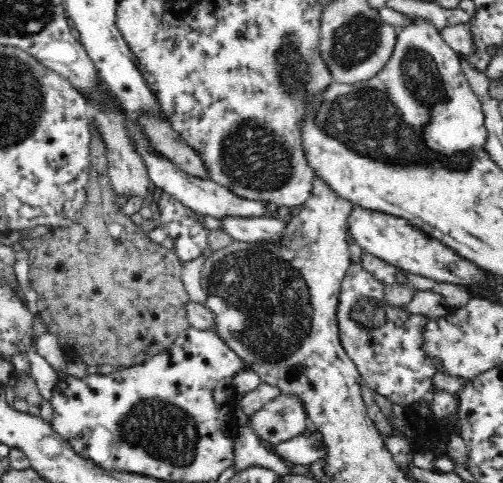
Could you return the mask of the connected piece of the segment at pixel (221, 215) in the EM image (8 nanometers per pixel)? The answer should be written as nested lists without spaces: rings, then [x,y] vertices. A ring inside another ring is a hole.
[[[132,119],[130,120],[130,128],[133,135],[135,135],[138,151],[146,162],[149,181],[152,181],[158,189],[171,193],[176,199],[181,200],[184,205],[203,215],[210,215],[214,219],[236,218],[239,221],[251,221],[254,218],[272,218],[272,213],[268,209],[268,202],[263,199],[246,199],[244,196],[236,195],[231,189],[206,179],[206,177],[201,178],[187,174],[164,158],[152,157],[148,149],[145,149],[144,138],[141,137],[140,130],[136,129]]]

